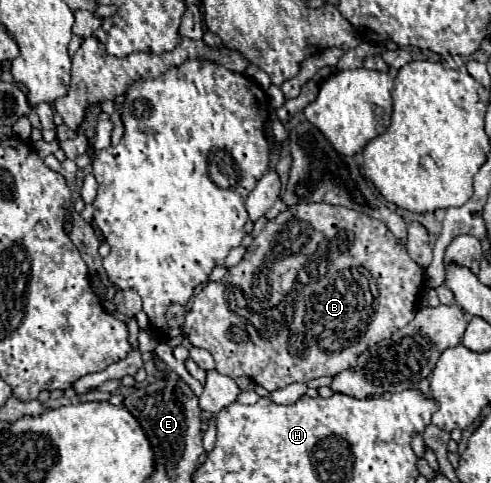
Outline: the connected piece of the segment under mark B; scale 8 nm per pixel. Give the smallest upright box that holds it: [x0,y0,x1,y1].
[183,203,425,391]

